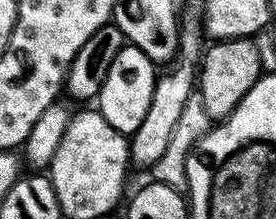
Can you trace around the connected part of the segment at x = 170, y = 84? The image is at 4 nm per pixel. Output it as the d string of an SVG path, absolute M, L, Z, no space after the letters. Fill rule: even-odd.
M182 28L181 47L179 50L180 60L168 71L165 71L170 71L170 73L162 72L160 76L158 76L157 86L151 99L151 107L147 107L147 119L143 119L143 123L137 128L136 133L132 134L131 161L134 166L153 165L168 151L169 144L173 141L173 132L176 131L177 124L180 123L181 116L185 113L185 104L188 103L189 96L191 96L192 93L194 96L195 93L194 62L202 56L203 44L201 45L201 41L203 42L203 33L200 28ZM189 61L193 61L193 65Z

